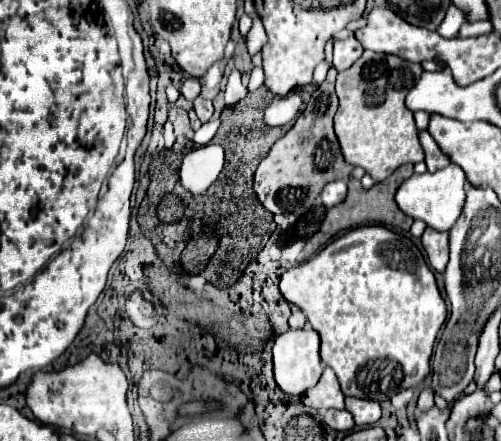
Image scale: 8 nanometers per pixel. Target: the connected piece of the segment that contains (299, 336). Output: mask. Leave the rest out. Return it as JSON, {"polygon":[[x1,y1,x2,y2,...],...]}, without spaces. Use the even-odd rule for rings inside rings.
{"polygon":[[288,329,286,333,276,335,274,347,272,347,272,361,274,361,274,379,278,387,288,395,302,395,310,387,314,387,324,371,322,359,320,359,320,335,310,329]]}

